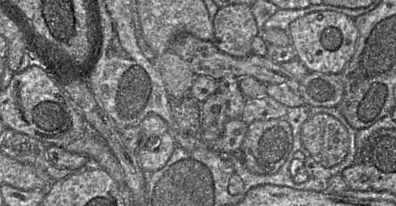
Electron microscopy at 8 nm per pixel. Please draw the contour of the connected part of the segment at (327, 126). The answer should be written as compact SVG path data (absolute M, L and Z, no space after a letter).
M325 113L312 115L304 122L301 141L310 156L326 168L339 164L351 145L346 127L335 117Z

